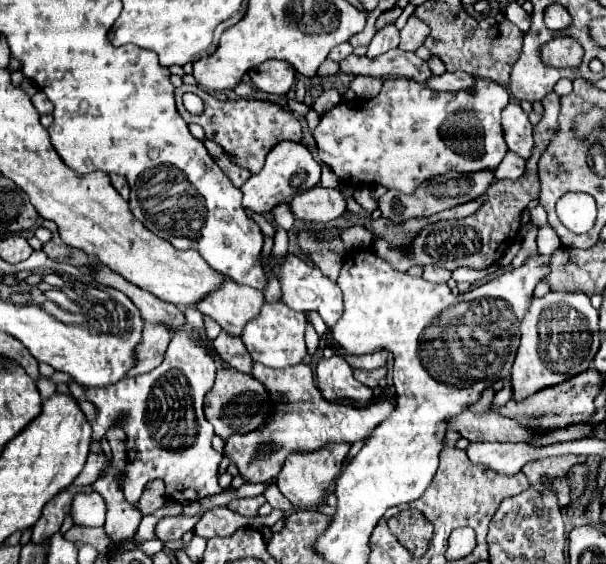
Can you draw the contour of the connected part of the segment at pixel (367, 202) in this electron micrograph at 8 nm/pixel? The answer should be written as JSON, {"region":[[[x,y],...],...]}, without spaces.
{"region":[[[358,188],[354,192],[354,199],[369,213],[377,209],[377,202],[368,188]]]}

